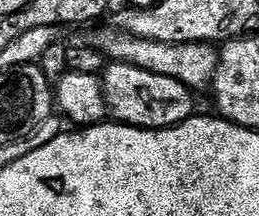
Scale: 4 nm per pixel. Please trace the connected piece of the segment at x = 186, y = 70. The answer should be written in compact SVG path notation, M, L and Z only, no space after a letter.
M106 27L93 38L96 49L103 52L108 62L121 65L141 67L145 71L153 71L157 75L169 75L181 83L185 83L193 91L200 91L212 84L219 66L219 49L214 44L201 41L190 41L188 45L170 45L169 43L153 43L149 39L137 39L128 33L121 33L114 28Z

